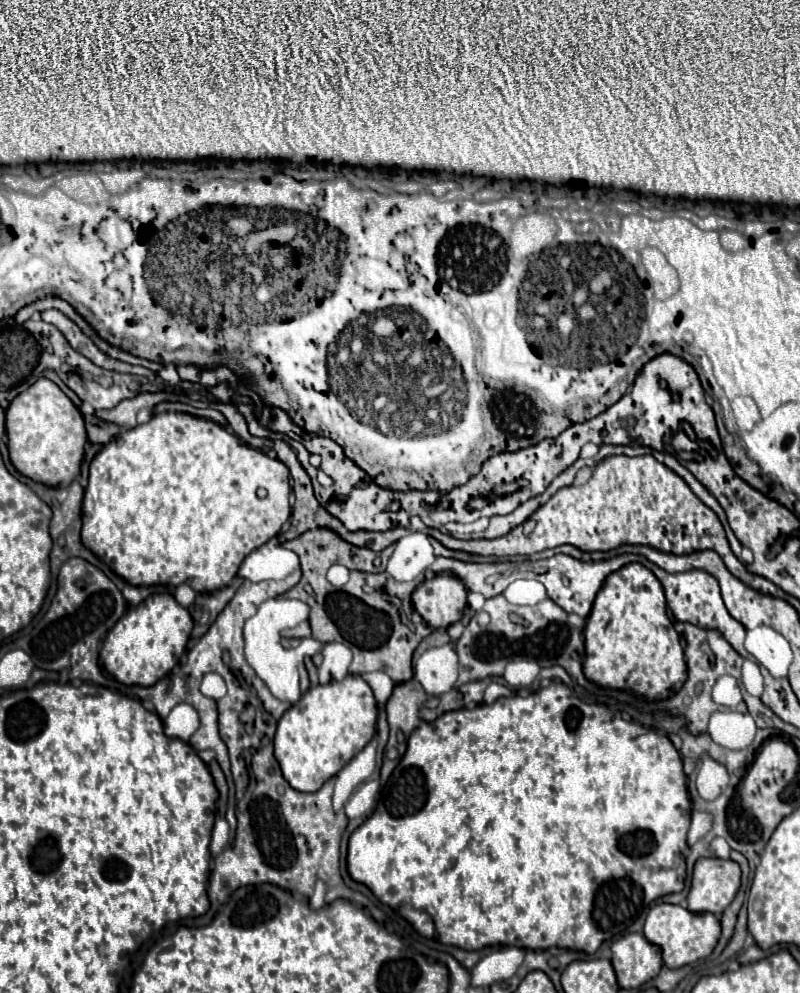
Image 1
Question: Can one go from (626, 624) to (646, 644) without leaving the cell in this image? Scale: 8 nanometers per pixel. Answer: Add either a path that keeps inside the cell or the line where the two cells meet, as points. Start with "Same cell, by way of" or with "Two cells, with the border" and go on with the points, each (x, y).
Same cell, by way of (645, 645)

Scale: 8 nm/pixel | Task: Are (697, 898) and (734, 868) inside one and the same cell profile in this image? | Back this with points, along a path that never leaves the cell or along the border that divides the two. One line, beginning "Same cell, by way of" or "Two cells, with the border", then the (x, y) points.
Same cell, by way of (718, 884)

